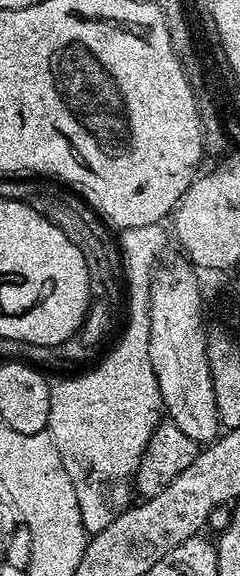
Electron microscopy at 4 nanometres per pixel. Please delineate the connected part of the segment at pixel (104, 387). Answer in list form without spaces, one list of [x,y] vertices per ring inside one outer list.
[[[155,223],[134,225],[119,232],[120,259],[124,262],[122,279],[126,284],[126,315],[128,311],[124,336],[108,356],[105,354],[95,364],[97,367],[93,371],[51,384],[50,417],[46,430],[62,457],[62,465],[66,465],[74,493],[78,493],[82,525],[89,536],[106,529],[118,514],[118,506],[112,500],[116,486],[127,479],[129,482],[135,476],[144,450],[162,422],[160,390],[150,365],[148,298],[152,277],[161,262],[160,254],[168,239],[170,243],[169,232],[167,235],[164,229],[164,223]]]

